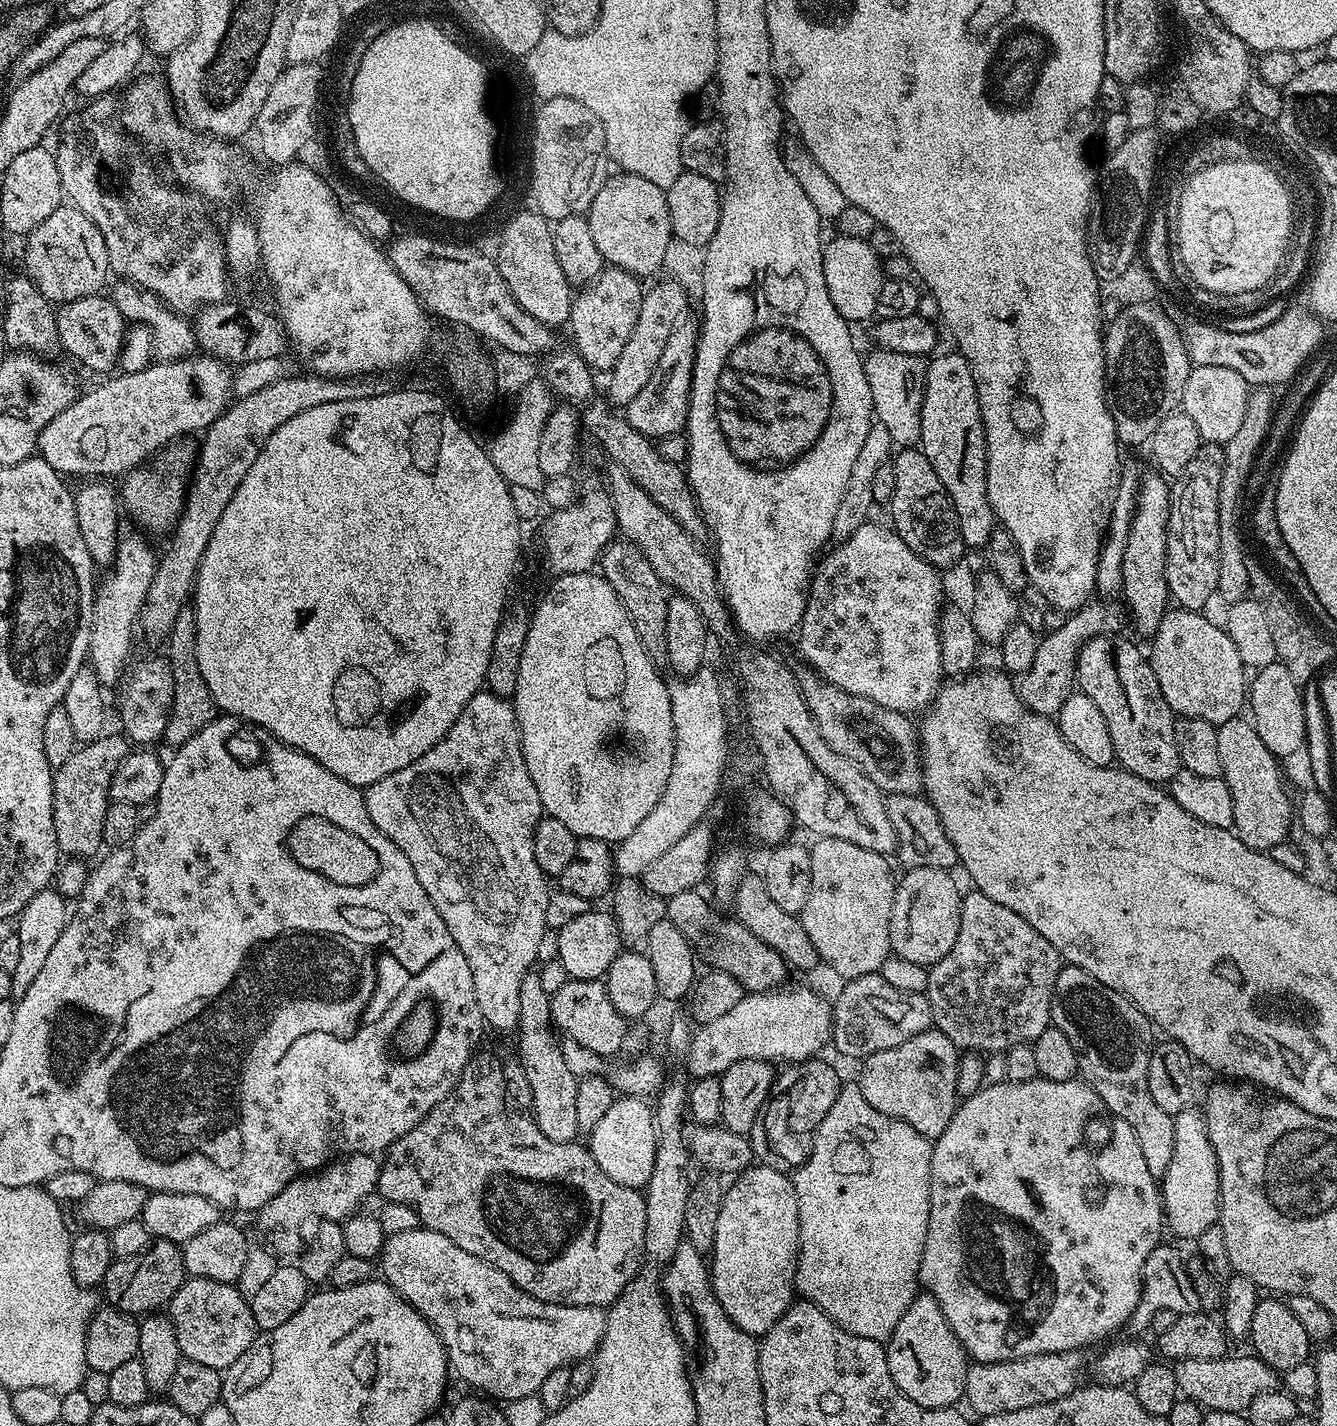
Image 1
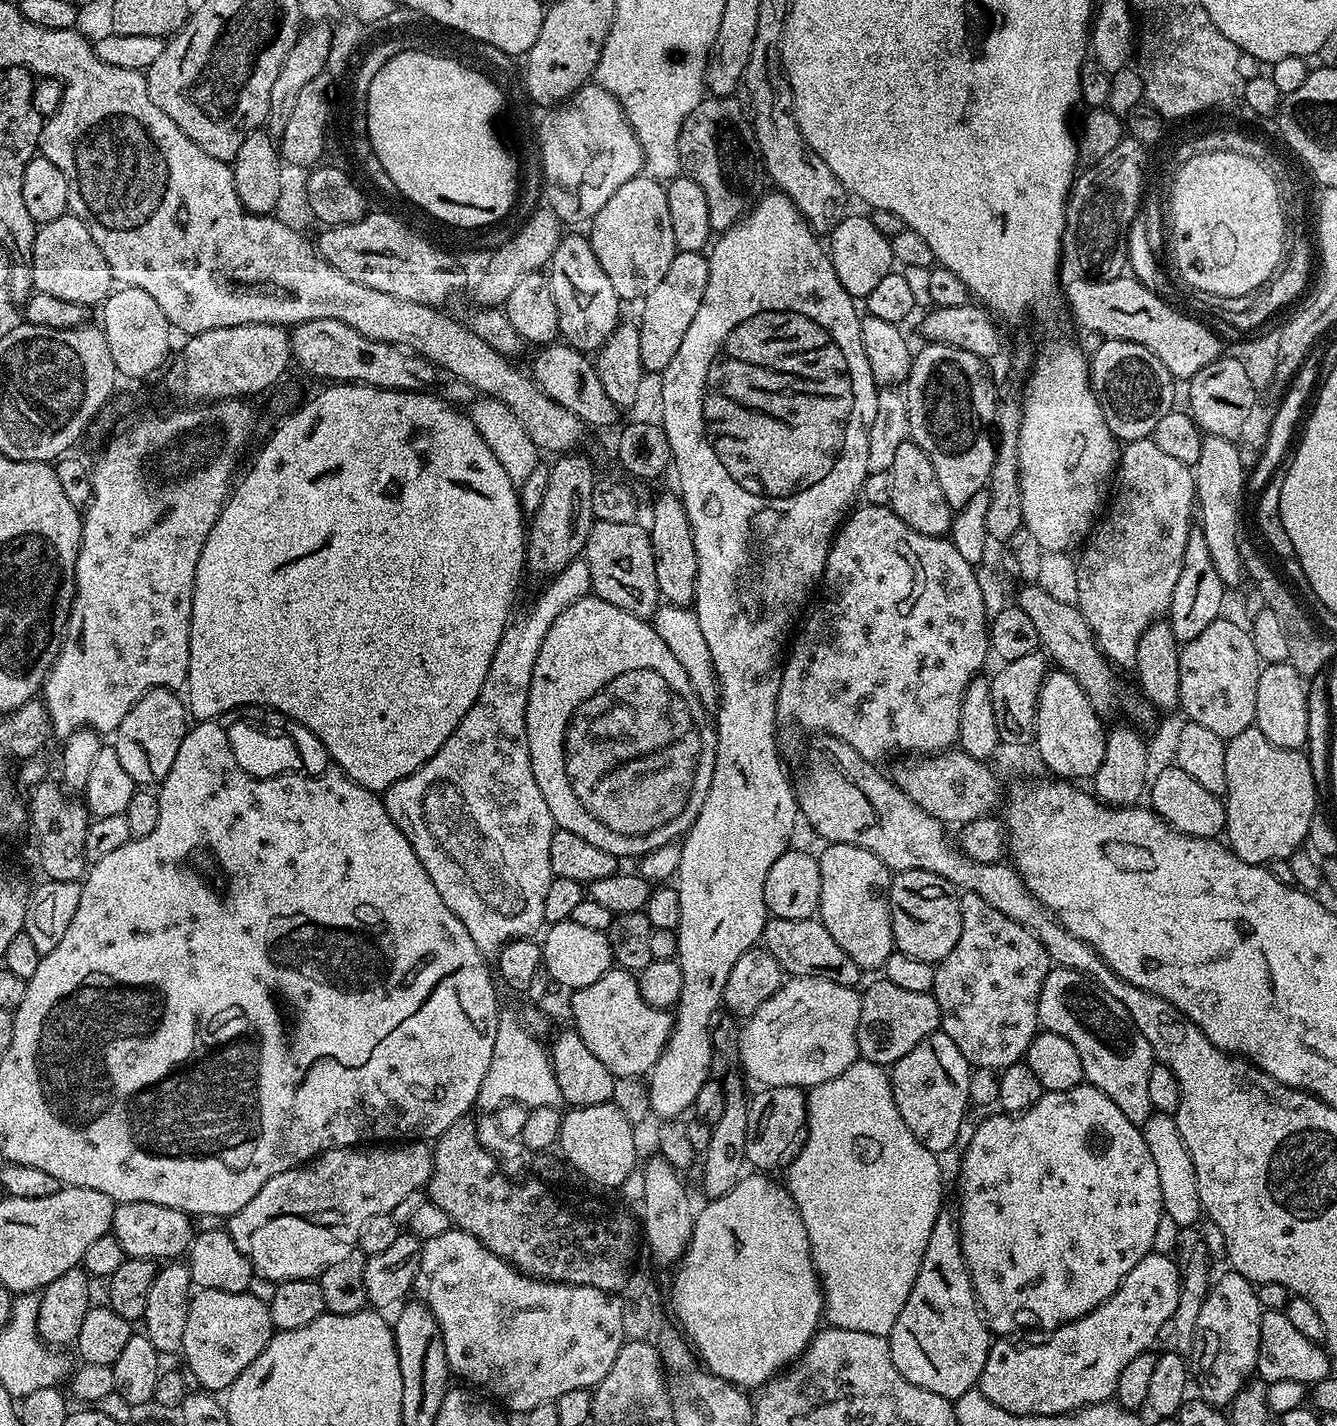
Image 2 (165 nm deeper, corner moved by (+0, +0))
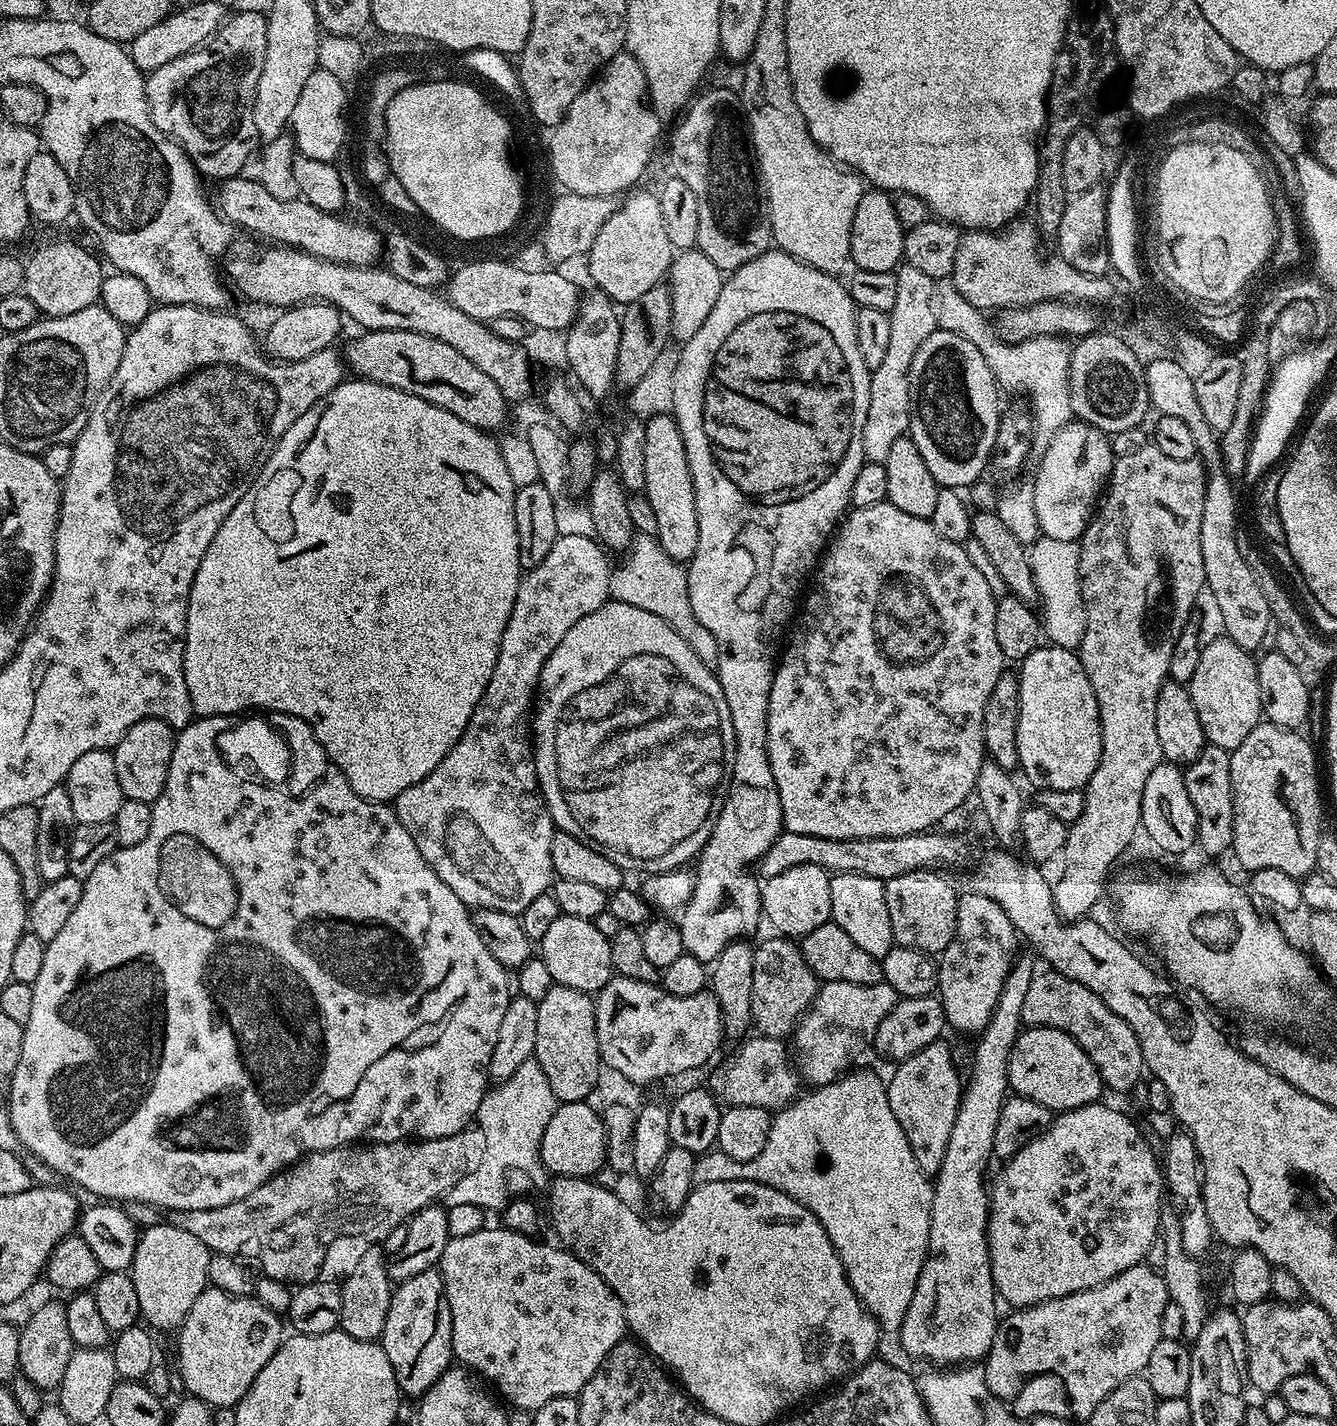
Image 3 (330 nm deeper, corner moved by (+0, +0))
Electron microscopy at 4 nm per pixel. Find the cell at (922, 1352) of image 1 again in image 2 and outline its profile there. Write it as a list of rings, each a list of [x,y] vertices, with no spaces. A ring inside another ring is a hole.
[[[941,1210],[938,1214],[938,1218],[934,1222],[934,1230],[930,1230],[930,1242],[926,1245],[926,1254],[922,1258],[920,1269],[917,1272],[917,1280],[913,1284],[913,1289],[910,1290],[909,1297],[906,1300],[905,1306],[902,1308],[901,1314],[898,1316],[898,1320],[893,1326],[892,1332],[889,1333],[886,1339],[890,1346],[890,1354],[892,1355],[894,1366],[902,1374],[902,1378],[914,1382],[914,1386],[918,1386],[922,1390],[930,1390],[930,1394],[942,1394],[942,1398],[955,1402],[959,1396],[973,1391],[979,1385],[982,1366],[986,1366],[988,1351],[991,1350],[994,1340],[989,1333],[983,1311],[976,1299],[976,1293],[972,1290],[972,1279],[968,1273],[968,1267],[964,1264],[964,1257],[960,1255],[958,1216],[955,1211],[948,1212],[948,1210]]]

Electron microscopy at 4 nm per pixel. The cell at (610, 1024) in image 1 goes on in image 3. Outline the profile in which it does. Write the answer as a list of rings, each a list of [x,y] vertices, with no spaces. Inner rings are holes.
[[[613,975],[594,996],[596,1002],[596,1029],[598,1050],[606,1067],[613,1067],[625,1081],[632,1084],[652,1084],[691,1068],[700,1068],[726,1040],[724,1023],[716,996],[711,990],[690,994],[690,998],[678,998],[664,991],[659,983],[647,984],[634,978]]]

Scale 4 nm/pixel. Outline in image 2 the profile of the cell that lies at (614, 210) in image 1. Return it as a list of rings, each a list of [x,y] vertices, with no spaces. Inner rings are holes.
[[[647,174],[630,178],[630,182],[618,186],[618,190],[610,194],[610,202],[606,202],[590,221],[592,249],[598,254],[598,262],[602,270],[606,270],[606,278],[610,278],[614,294],[618,294],[621,301],[643,301],[650,290],[662,282],[666,270],[670,270],[670,262],[676,257],[670,206],[666,206],[664,190],[661,181]]]

